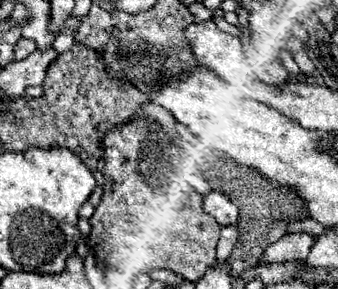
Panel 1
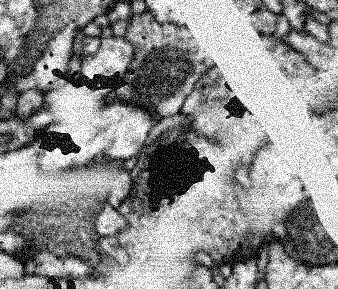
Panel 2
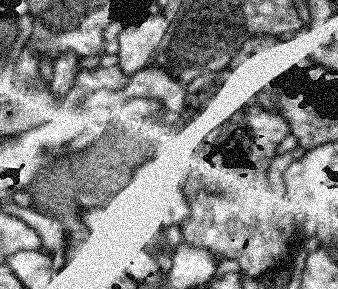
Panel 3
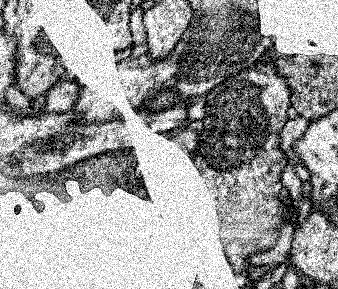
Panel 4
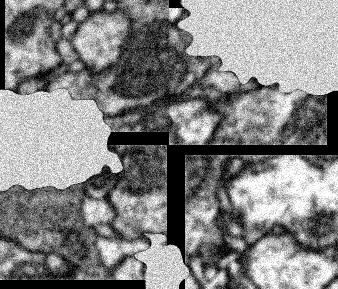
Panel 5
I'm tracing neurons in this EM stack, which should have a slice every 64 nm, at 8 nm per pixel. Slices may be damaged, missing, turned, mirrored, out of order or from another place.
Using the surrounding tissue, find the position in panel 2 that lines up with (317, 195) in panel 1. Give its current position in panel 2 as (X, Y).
(13, 210)

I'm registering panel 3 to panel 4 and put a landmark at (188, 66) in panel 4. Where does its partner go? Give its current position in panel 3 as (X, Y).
(173, 57)

